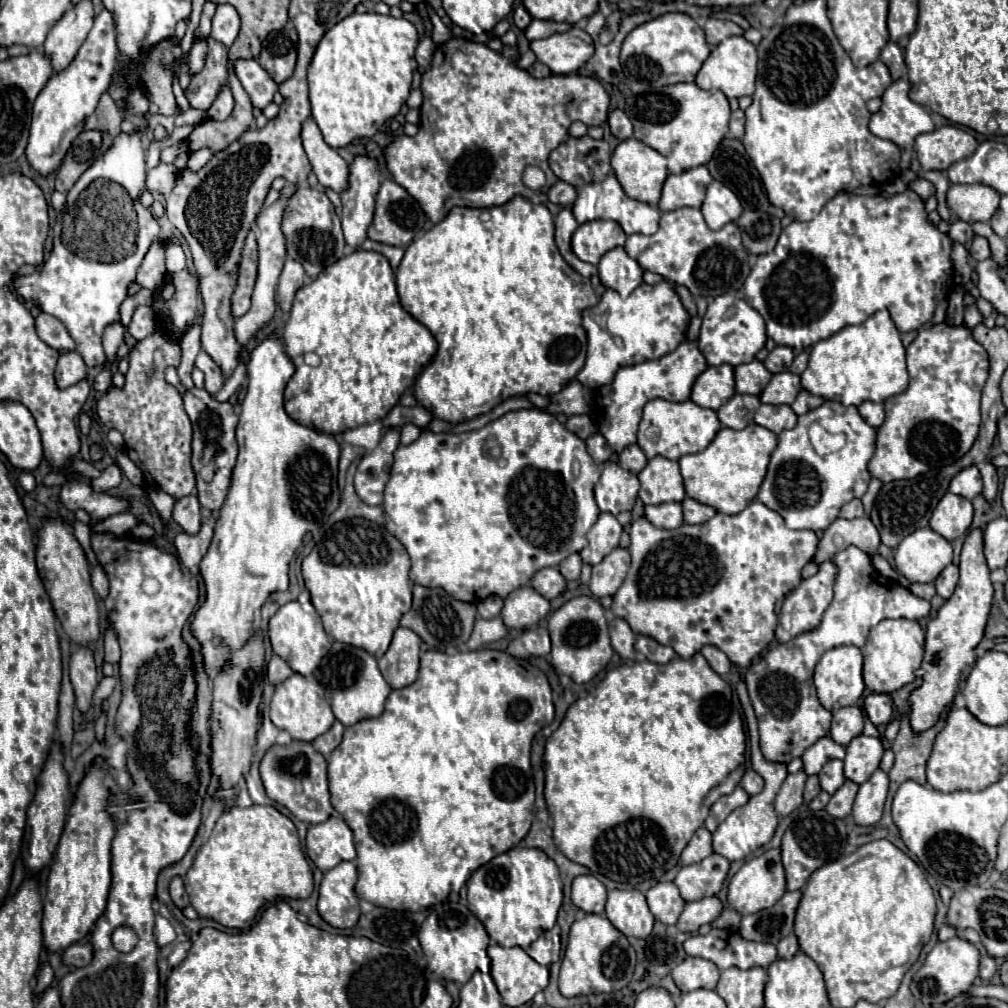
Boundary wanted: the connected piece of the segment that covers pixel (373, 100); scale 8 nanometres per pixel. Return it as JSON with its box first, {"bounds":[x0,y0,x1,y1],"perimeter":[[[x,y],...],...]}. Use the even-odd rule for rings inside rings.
{"bounds":[309,13,419,149],"perimeter":[[[351,13],[335,27],[331,27],[309,65],[309,101],[315,123],[319,125],[323,139],[333,149],[347,147],[353,139],[373,137],[389,119],[393,119],[411,91],[413,71],[417,69],[415,47],[419,33],[405,17],[391,17],[379,13]]]}

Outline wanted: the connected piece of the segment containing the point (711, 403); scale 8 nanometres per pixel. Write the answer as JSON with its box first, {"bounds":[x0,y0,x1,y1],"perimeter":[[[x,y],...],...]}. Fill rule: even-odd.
{"bounds":[691,365,735,409],"perimeter":[[[719,365],[719,367],[709,367],[697,377],[691,391],[691,401],[695,401],[701,407],[719,409],[733,395],[735,395],[733,367]]]}

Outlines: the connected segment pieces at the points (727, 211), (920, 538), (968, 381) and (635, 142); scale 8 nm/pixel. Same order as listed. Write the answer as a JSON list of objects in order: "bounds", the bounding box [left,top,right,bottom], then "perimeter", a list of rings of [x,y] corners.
[{"bounds":[701,181,743,229],"perimeter":[[[713,181],[707,187],[707,197],[701,205],[701,213],[709,225],[709,229],[721,229],[727,223],[739,219],[743,207],[737,195],[719,181]]]},{"bounds":[895,527,951,583],"perimeter":[[[929,527],[913,531],[895,549],[895,567],[911,583],[935,581],[951,559],[951,543]]]},{"bounds":[867,323,989,483],"perimeter":[[[937,323],[929,329],[921,329],[917,337],[907,347],[907,369],[909,369],[909,387],[905,393],[889,397],[885,405],[885,423],[877,427],[877,441],[875,441],[875,453],[867,465],[871,477],[877,477],[883,483],[899,481],[917,477],[921,473],[927,473],[929,469],[945,467],[963,457],[979,433],[979,403],[981,403],[981,391],[989,375],[989,357],[979,345],[971,329],[965,325],[947,325]]]},{"bounds":[611,139,669,207],"perimeter":[[[627,139],[627,141],[621,141],[617,145],[617,149],[613,151],[613,159],[611,159],[611,167],[615,171],[615,177],[619,179],[621,187],[625,189],[625,193],[641,203],[647,203],[651,207],[657,207],[659,199],[661,199],[661,189],[663,189],[663,183],[669,175],[667,171],[667,159],[651,149],[649,145],[641,143],[639,139]]]}]

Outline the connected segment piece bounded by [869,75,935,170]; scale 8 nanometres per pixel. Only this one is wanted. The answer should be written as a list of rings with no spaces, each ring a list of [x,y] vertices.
[[[903,75],[897,81],[893,81],[891,87],[881,95],[881,109],[871,117],[871,123],[869,123],[869,129],[871,129],[873,135],[877,135],[881,139],[889,139],[889,141],[893,141],[901,149],[900,167],[902,170],[909,169],[913,156],[915,137],[921,135],[921,133],[929,133],[929,131],[935,129],[929,111],[923,105],[913,103],[909,99],[909,87],[911,85],[909,85],[907,75]]]

